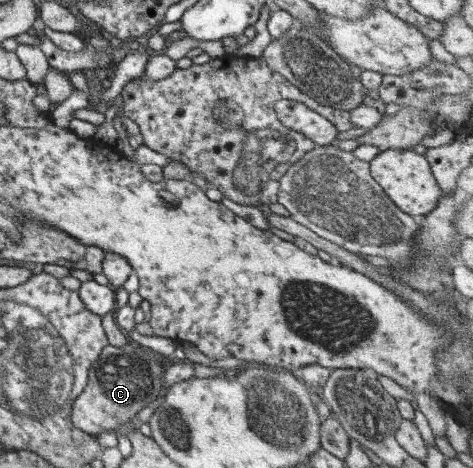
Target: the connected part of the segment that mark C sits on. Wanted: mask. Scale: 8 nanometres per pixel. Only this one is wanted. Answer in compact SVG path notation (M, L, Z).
M107 344L99 355L100 359L92 363L91 371L88 373L88 380L83 391L73 400L71 404L70 422L81 431L91 435L98 435L102 431L110 431L118 425L125 423L137 415L140 409L155 401L162 393L162 372L163 365L153 359L143 346L139 347L139 355L123 354L121 348Z

